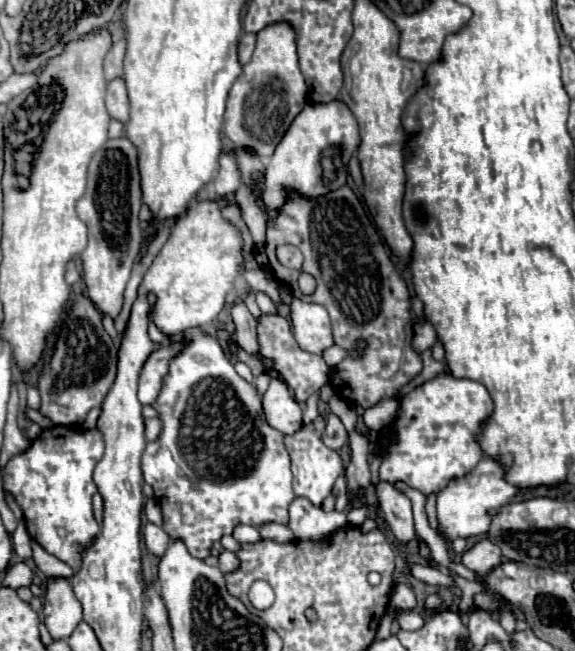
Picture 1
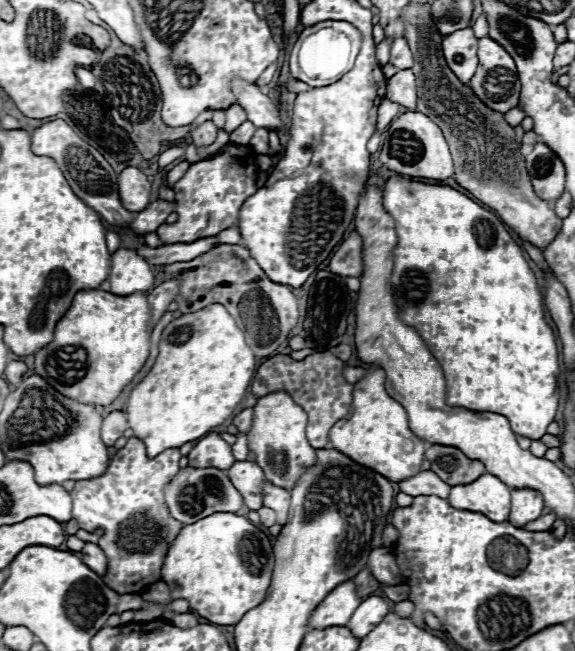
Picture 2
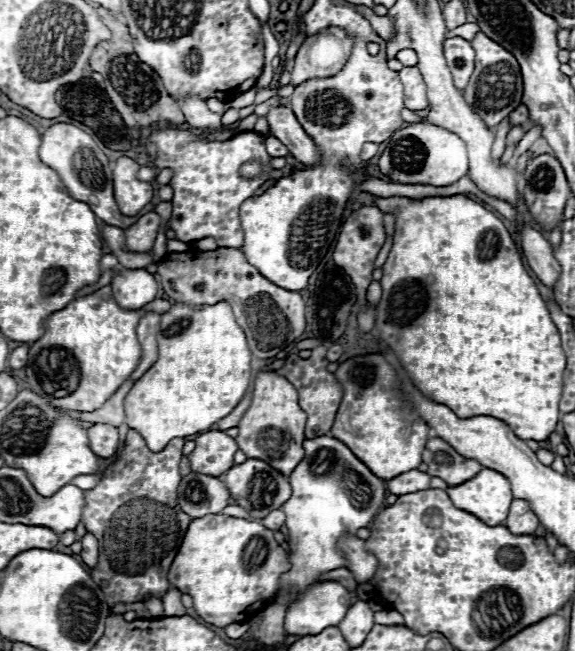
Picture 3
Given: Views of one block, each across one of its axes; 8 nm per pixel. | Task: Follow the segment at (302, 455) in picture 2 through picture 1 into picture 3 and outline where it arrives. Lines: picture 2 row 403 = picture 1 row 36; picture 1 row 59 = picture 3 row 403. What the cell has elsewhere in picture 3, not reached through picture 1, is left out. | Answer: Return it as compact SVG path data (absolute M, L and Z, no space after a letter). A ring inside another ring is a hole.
M260 372L254 380L254 392L252 392L252 404L246 410L246 414L242 416L238 430L240 434L236 436L236 444L238 448L248 456L248 458L258 458L264 460L266 464L270 464L274 470L278 470L284 476L290 476L292 470L302 462L304 458L304 448L302 442L306 440L304 436L304 426L306 426L306 412L300 410L298 406L298 392L296 388L282 376L274 374L274 372Z

